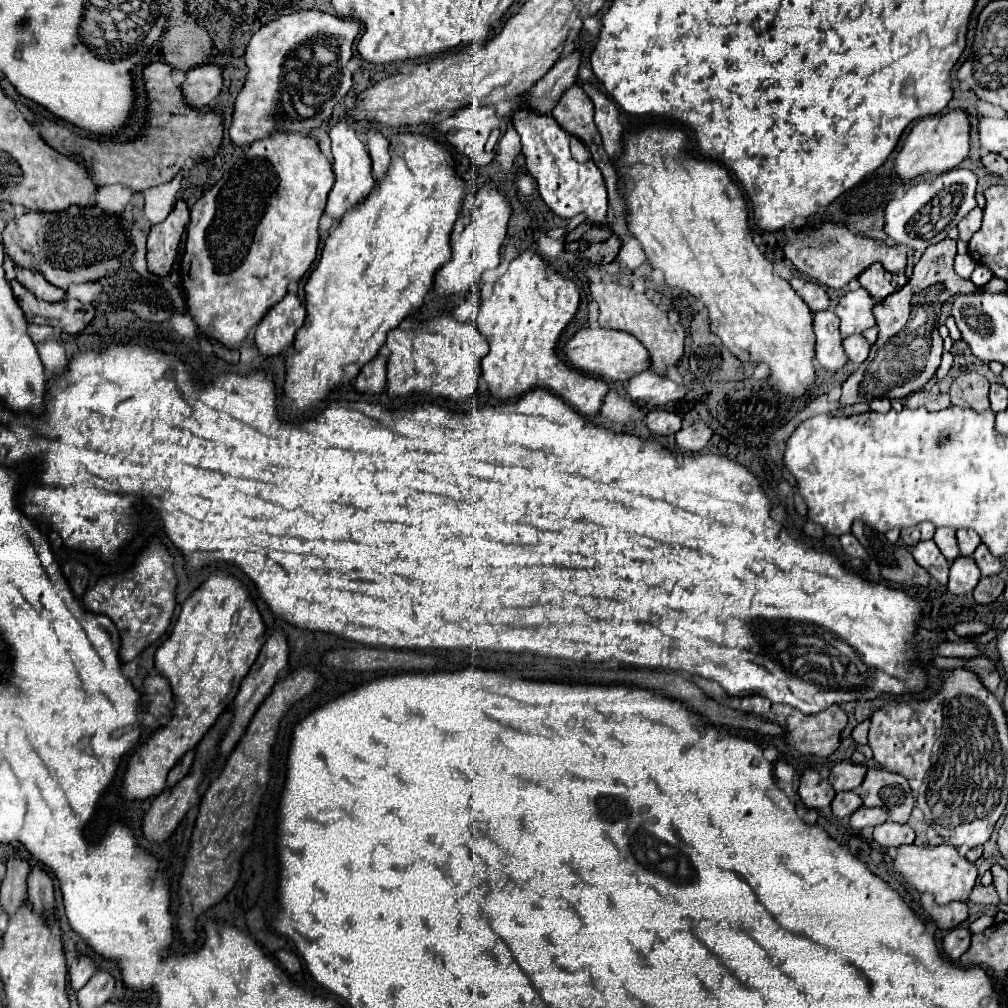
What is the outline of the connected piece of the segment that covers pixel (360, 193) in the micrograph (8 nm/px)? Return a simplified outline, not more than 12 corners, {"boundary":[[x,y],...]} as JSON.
{"boundary":[[347,120],[331,128],[335,224],[375,186],[365,142]]}

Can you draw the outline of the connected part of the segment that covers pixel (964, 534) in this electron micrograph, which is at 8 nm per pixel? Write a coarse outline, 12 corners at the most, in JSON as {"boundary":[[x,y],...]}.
{"boundary":[[957,530],[961,556],[971,556],[981,544],[973,530]]}

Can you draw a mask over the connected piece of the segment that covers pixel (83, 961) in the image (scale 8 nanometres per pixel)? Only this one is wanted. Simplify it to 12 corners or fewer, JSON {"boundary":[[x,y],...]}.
{"boundary":[[81,956],[69,970],[71,988],[77,992],[93,976],[95,966]]}

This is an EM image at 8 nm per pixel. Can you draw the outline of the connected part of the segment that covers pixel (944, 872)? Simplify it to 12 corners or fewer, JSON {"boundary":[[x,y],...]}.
{"boundary":[[955,846],[897,848],[893,870],[937,904],[965,902],[977,868]]}

